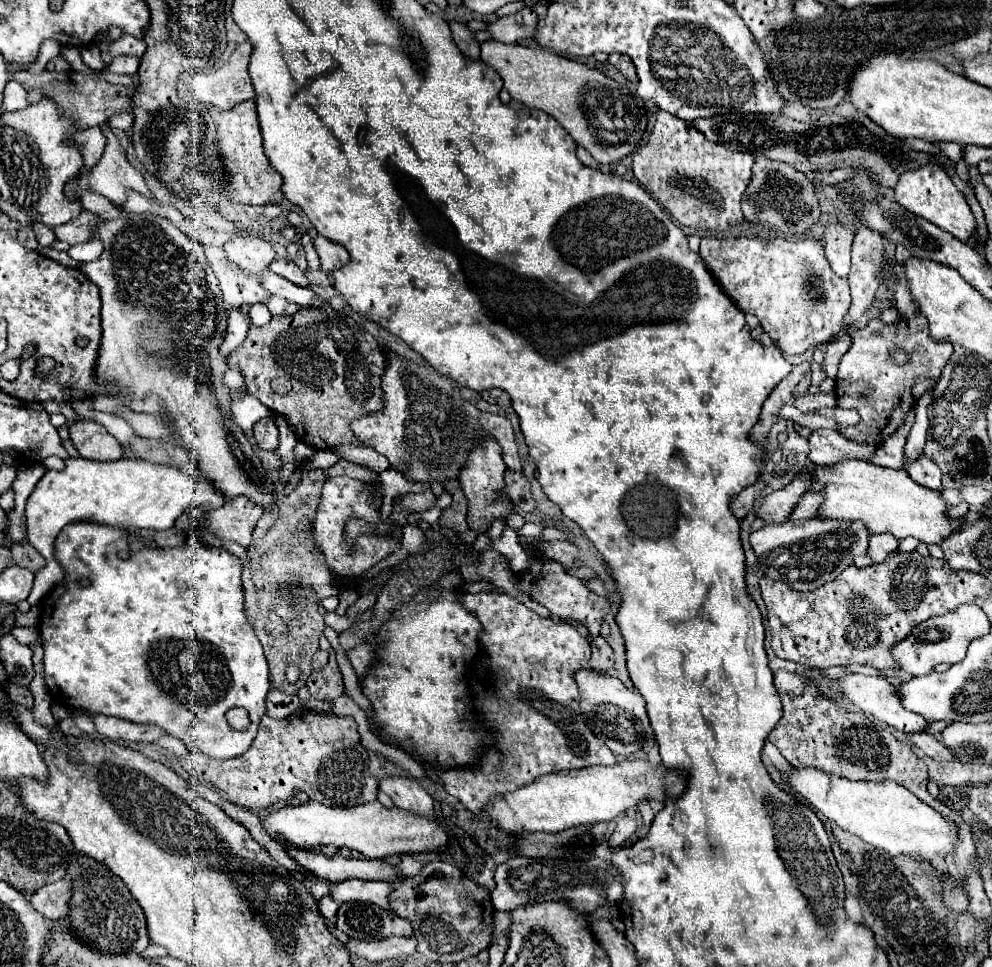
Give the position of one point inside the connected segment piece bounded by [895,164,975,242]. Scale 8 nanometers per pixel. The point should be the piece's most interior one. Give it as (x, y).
(928, 192)

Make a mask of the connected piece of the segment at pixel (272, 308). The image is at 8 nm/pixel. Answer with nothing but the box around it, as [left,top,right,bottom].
[267,296,299,316]

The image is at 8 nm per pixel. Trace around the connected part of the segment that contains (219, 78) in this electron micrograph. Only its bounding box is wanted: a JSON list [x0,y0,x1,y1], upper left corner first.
[177,40,255,172]

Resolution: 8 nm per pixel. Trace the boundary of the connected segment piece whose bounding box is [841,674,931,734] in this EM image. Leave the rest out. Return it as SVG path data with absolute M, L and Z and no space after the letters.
M853 674L843 678L841 686L845 692L845 700L861 706L865 714L871 714L905 734L923 732L931 724L931 720L925 720L923 716L903 708L897 688L885 678Z

